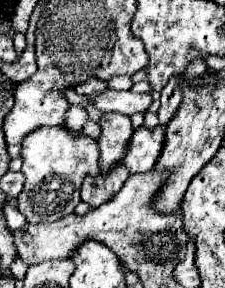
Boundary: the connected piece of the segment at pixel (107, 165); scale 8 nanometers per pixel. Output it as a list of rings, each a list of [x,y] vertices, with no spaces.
[[[105,113],[101,119],[101,137],[99,137],[99,149],[101,149],[101,173],[107,175],[111,167],[119,165],[123,155],[127,153],[127,143],[133,135],[131,119],[127,115],[119,113]]]

